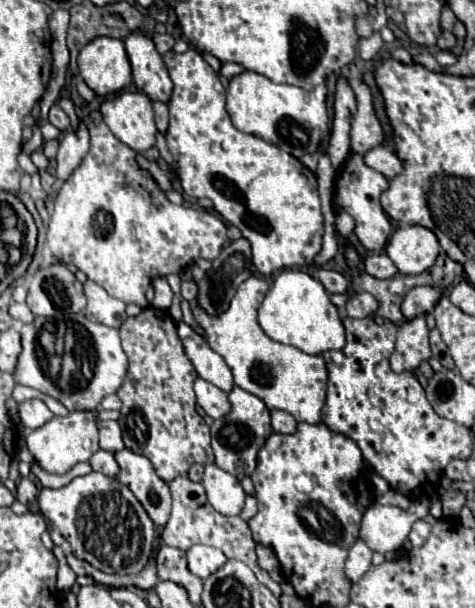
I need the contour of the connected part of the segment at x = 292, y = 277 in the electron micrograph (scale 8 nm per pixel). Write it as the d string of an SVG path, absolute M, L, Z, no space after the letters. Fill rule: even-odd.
M283 270L275 278L259 308L259 324L271 340L295 346L307 354L341 350L345 344L345 328L337 306L331 302L323 284L301 270Z

